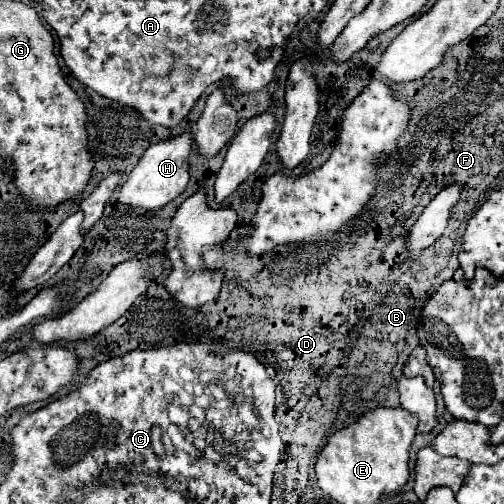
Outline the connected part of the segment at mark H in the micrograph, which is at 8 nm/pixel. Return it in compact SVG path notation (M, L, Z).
M190 130L180 134L180 136L150 144L144 150L136 168L128 174L126 182L122 184L118 202L128 204L128 206L146 208L146 210L158 210L158 208L166 206L168 202L172 202L176 196L180 196L186 190L186 184L190 180L190 174L188 174L188 154L190 154L190 150L192 150Z

